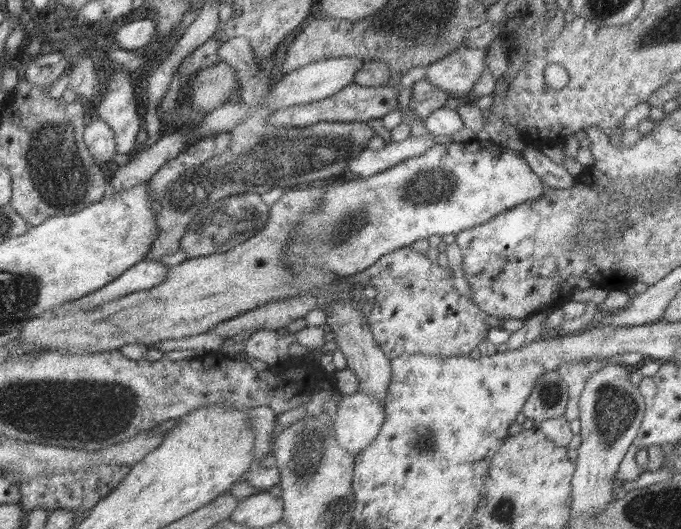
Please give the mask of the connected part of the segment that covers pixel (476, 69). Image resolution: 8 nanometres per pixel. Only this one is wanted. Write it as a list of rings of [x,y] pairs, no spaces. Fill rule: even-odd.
[[[459,48],[437,62],[422,66],[423,79],[429,82],[429,84],[436,86],[439,90],[448,92],[451,97],[456,97],[458,99],[469,99],[472,90],[471,86],[482,71],[485,64],[484,58],[487,51],[487,48]]]

